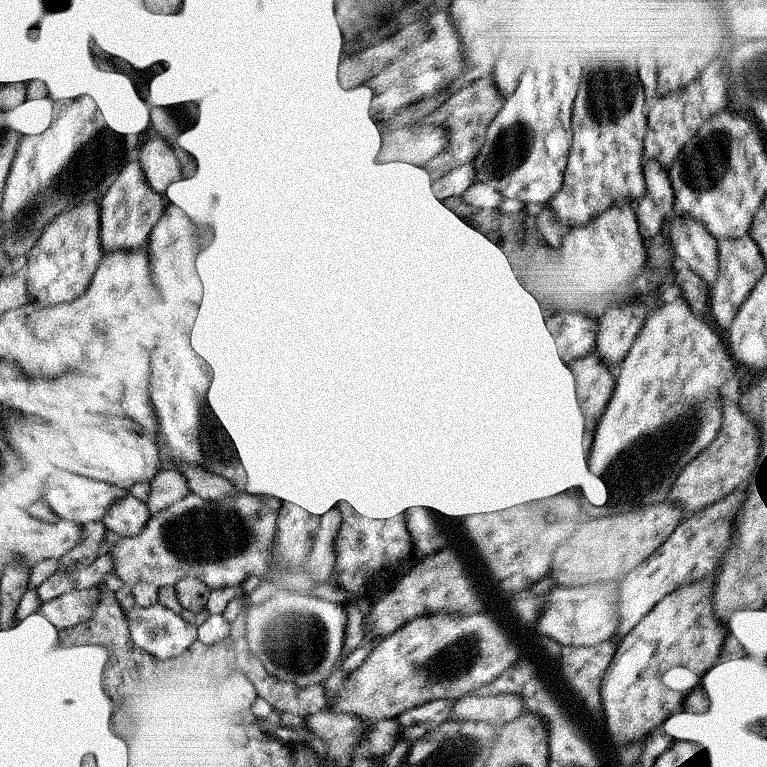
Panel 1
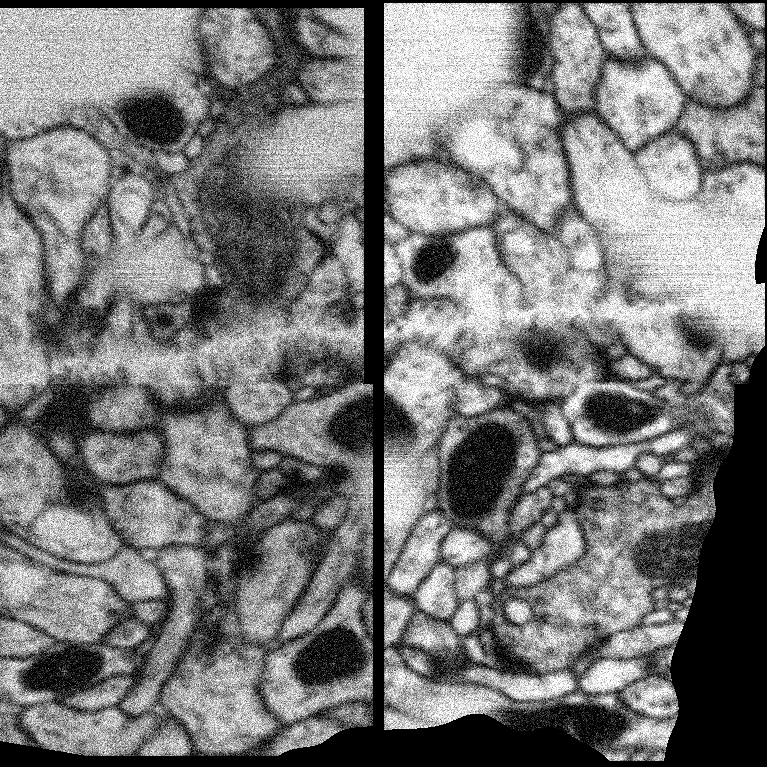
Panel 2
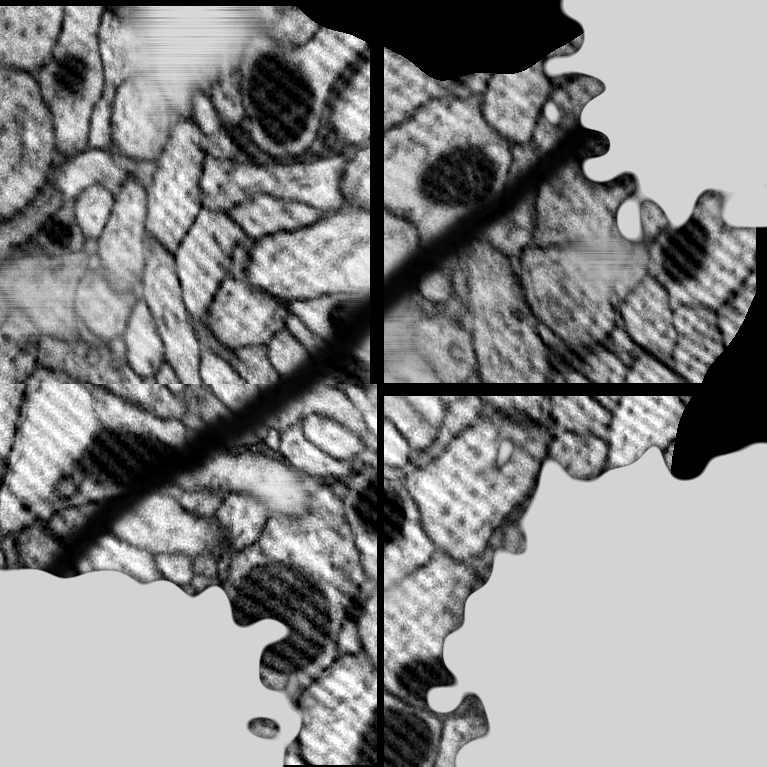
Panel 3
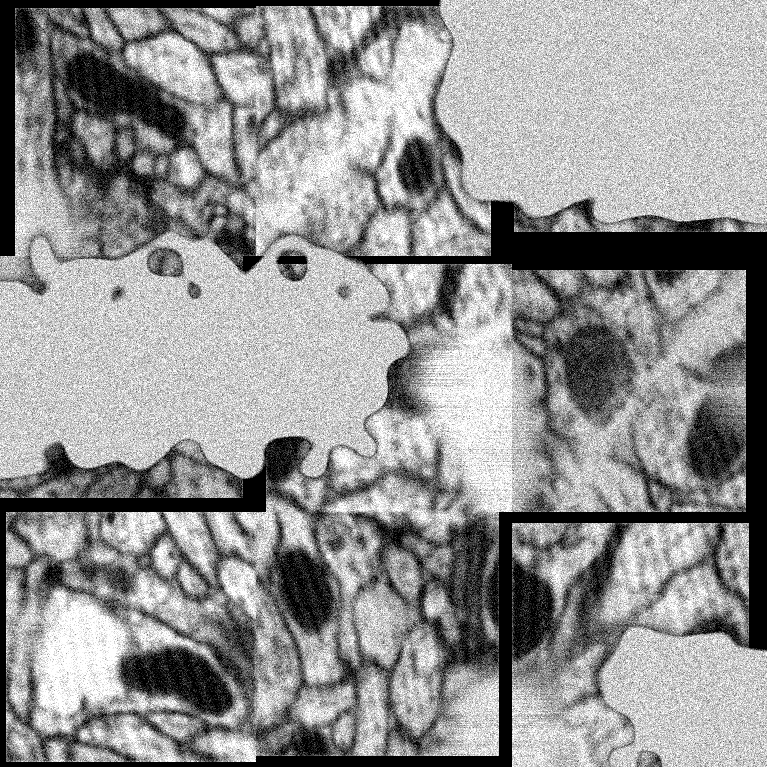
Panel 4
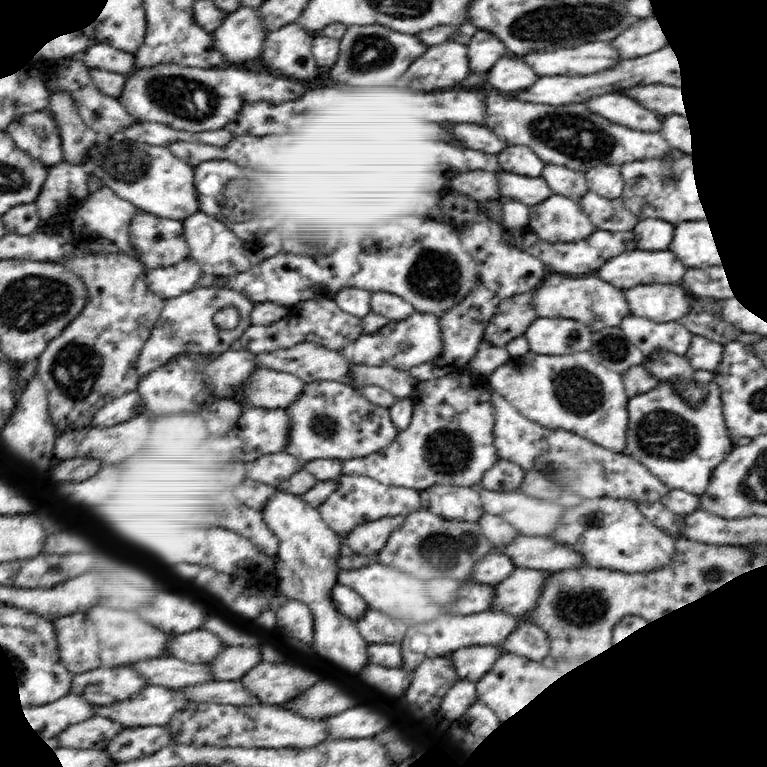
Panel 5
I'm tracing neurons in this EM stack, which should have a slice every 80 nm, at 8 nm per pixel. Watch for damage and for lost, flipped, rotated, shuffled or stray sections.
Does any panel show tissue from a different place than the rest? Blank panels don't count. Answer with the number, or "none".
5

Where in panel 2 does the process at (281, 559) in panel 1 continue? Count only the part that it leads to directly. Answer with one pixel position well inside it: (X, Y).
(474, 397)

